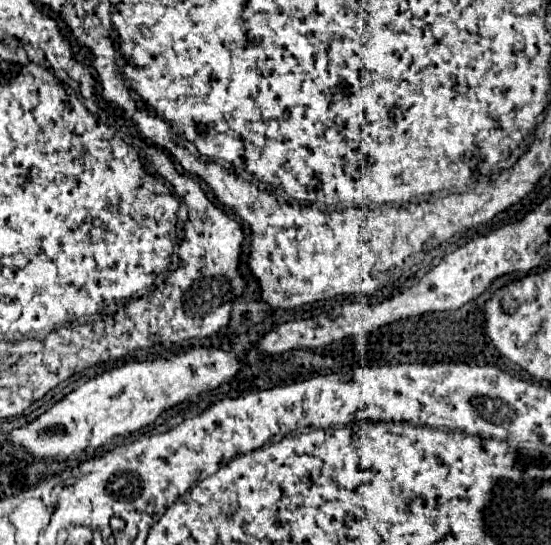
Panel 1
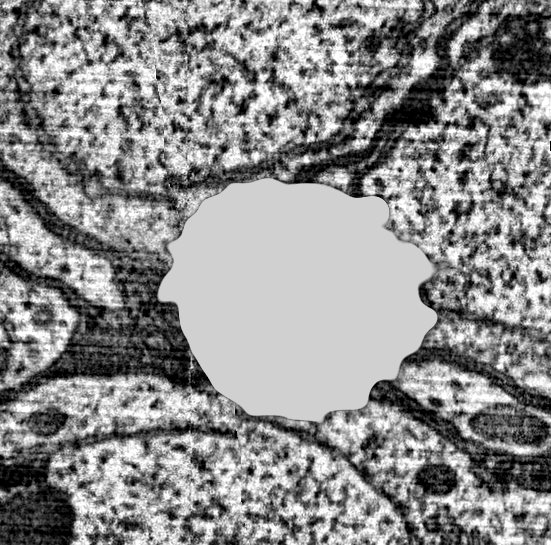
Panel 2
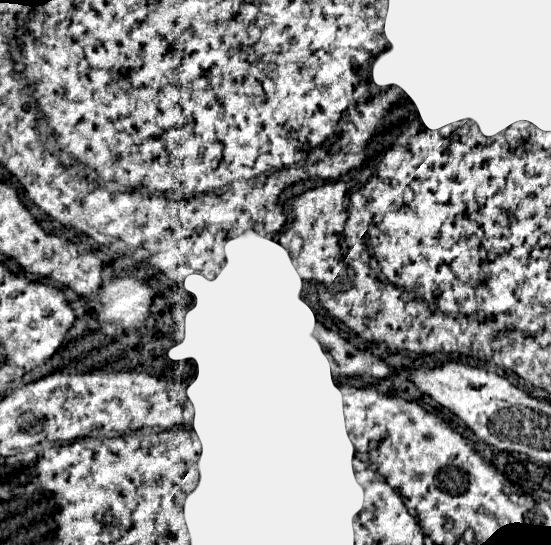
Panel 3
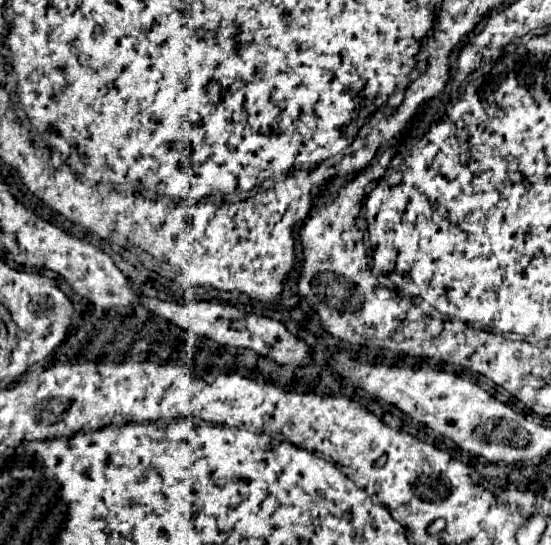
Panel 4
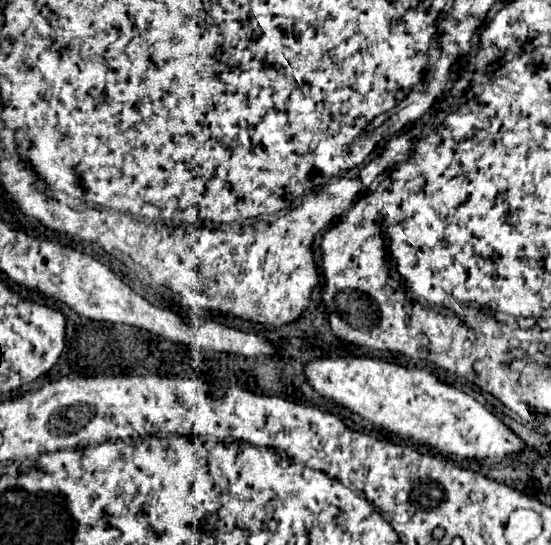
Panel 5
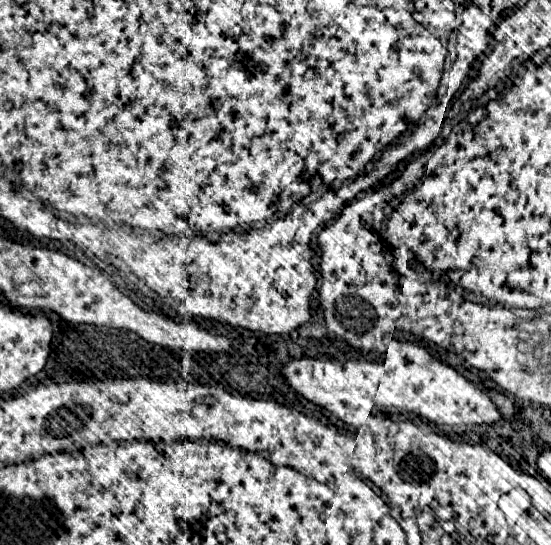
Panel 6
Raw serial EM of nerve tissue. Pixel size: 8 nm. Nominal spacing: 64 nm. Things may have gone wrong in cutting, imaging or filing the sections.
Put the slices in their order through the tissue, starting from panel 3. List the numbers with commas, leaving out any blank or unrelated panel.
3, 2, 4, 1, 5, 6

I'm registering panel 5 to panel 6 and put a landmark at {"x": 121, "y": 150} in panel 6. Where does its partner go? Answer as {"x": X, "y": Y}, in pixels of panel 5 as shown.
{"x": 131, "y": 148}

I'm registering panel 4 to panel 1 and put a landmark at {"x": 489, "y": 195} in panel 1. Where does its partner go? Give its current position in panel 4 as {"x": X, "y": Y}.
{"x": 61, "y": 195}

